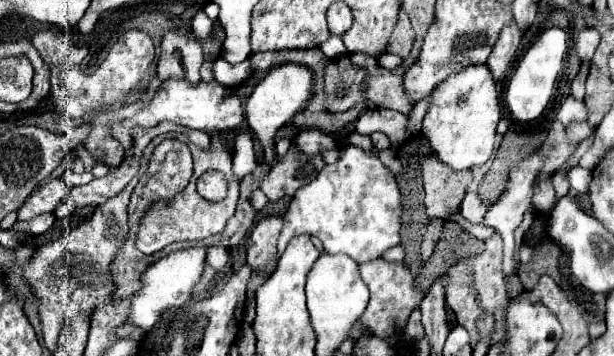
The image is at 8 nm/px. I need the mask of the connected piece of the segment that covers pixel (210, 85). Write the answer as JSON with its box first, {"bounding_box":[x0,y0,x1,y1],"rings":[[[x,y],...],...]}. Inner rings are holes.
{"bounding_box":[126,78,244,134],"rings":[[[168,78],[158,88],[156,96],[136,116],[126,120],[136,120],[136,124],[158,124],[160,120],[172,120],[190,128],[204,128],[208,134],[212,134],[214,128],[240,128],[244,120],[244,108],[238,96],[230,88],[216,84],[216,80],[190,84],[184,78]]]}

